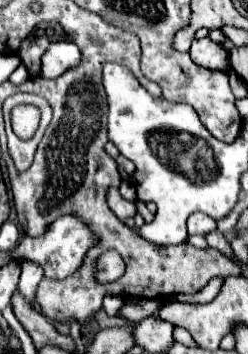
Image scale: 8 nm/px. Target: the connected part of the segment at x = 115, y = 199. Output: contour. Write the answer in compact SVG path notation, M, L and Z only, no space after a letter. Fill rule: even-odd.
M110 188L110 190L108 190L108 194L106 194L106 200L108 200L110 210L112 210L120 220L124 220L124 218L128 218L128 216L134 216L134 214L136 214L136 206L134 206L132 202L124 200L124 198L120 196L118 188Z

